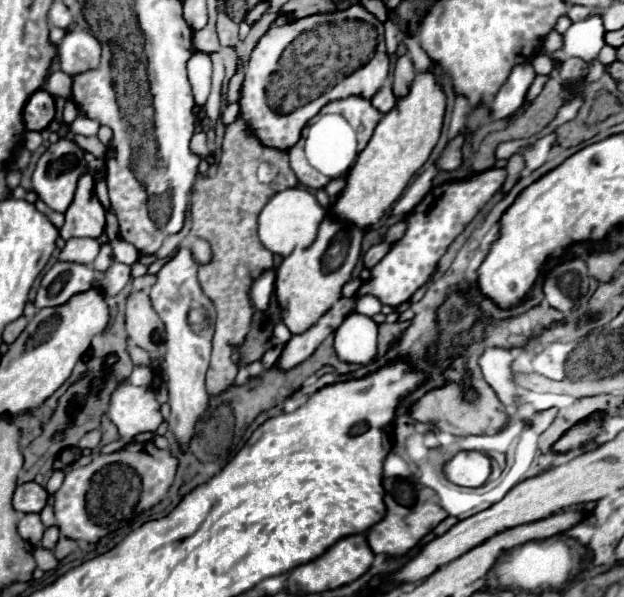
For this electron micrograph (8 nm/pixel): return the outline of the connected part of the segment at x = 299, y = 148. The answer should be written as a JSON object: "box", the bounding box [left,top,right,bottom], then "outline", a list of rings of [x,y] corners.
{"box":[288,140,328,190],"outline":[[[300,140],[296,146],[292,146],[292,150],[288,152],[288,156],[290,156],[290,168],[294,170],[298,182],[302,182],[304,186],[314,188],[314,190],[324,188],[324,186],[328,184],[328,176],[320,174],[316,168],[312,168],[312,166],[308,164],[308,160],[306,160],[306,156],[304,156],[302,140]]]}

